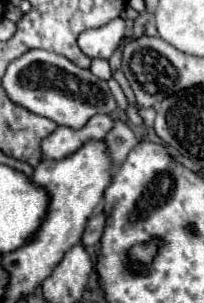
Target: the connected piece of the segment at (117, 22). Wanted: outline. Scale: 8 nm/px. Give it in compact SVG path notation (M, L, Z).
M115 18L99 28L89 28L79 34L77 44L89 58L105 58L109 60L111 54L121 44L121 38L125 36L125 20Z

